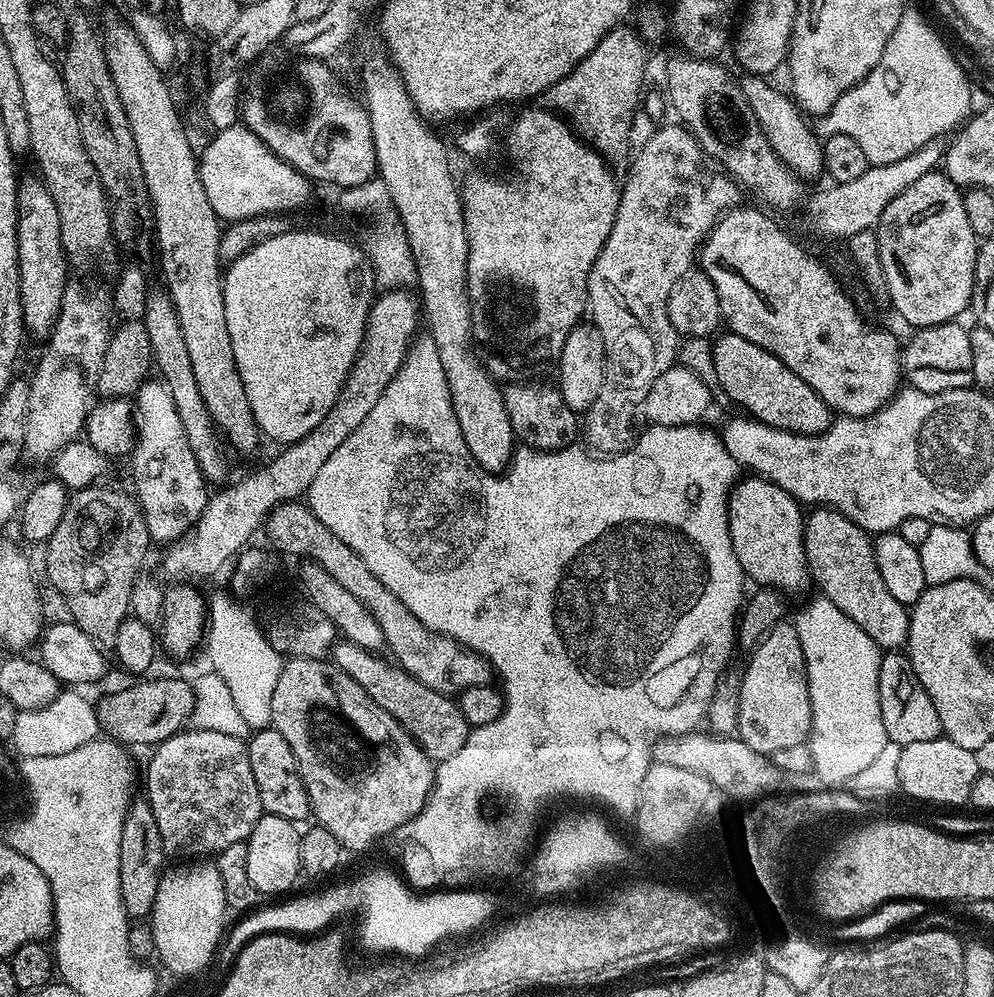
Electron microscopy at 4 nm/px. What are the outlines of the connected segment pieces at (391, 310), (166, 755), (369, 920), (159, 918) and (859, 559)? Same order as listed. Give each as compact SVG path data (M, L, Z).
M386 290L380 294L382 296L377 295L373 299L372 308L368 311L368 325L364 331L364 341L360 347L360 353L356 356L354 366L350 366L350 374L346 374L346 382L342 386L334 406L330 406L330 414L326 414L326 418L322 418L322 422L318 422L318 426L314 426L314 430L310 430L310 434L306 434L306 438L281 447L280 453L269 464L262 465L253 476L248 476L245 480L238 481L237 484L229 483L227 486L221 487L217 491L221 491L217 496L216 493L209 495L208 504L196 519L195 524L184 535L171 541L165 547L168 549L164 552L164 572L168 576L173 576L171 578L173 581L200 582L196 580L202 579L203 576L214 575L232 555L233 559L237 554L245 551L249 547L248 539L259 528L261 531L266 517L272 512L272 507L275 504L284 504L288 500L300 500L307 493L314 478L318 478L318 470L322 470L326 458L330 458L330 454L334 454L334 450L338 450L338 446L342 446L342 442L346 442L346 438L350 438L350 434L354 434L354 430L358 430L358 426L362 426L366 414L370 414L370 410L374 410L374 405L378 403L378 398L382 398L382 390L386 390L386 386L392 381L394 374L398 374L398 370L408 359L408 350L412 347L413 339L418 332L416 329L417 297L413 293L412 297L410 293L400 291L404 290Z
M189 727L187 730L175 732L170 738L166 738L161 744L151 749L152 757L148 760L148 793L146 799L150 810L154 810L154 819L158 822L158 834L162 834L165 853L172 852L176 858L212 858L216 853L226 850L233 842L245 842L248 835L254 830L260 817L265 815L262 806L262 798L258 798L258 786L254 783L254 770L250 770L250 758L248 757L247 743L238 738L232 738L230 734L224 734L218 730L202 730L201 728Z
M372 868L353 880L332 884L321 892L300 896L273 908L261 907L245 915L241 919L244 921L232 933L227 933L226 948L235 954L249 940L265 932L319 934L326 930L328 920L340 920L340 916L352 916L352 912L356 912L356 916L360 916L360 920L356 920L356 944L360 944L360 952L364 952L364 944L372 944L372 948L380 948L380 952L392 948L392 956L396 956L396 948L404 948L410 958L423 958L440 946L435 944L451 936L467 937L479 933L479 928L492 920L488 915L492 904L488 904L484 896L447 896L444 890L428 890L421 894L409 887L397 873L396 876L388 868Z
M188 860L177 864L180 865L167 867L159 880L150 917L152 936L161 962L172 973L195 977L210 966L219 949L228 907L222 876L213 861Z
M816 506L807 513L804 522L804 549L808 575L811 583L820 587L819 595L834 602L846 618L866 630L881 650L900 650L907 645L909 609L886 590L886 582L878 574L876 549L869 533L835 508Z

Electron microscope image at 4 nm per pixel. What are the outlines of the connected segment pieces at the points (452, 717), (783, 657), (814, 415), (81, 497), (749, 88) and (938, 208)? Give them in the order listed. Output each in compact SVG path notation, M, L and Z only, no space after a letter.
M344 638L333 647L330 660L347 676L354 678L354 682L358 682L358 686L362 686L362 690L366 690L366 694L370 694L370 698L374 698L374 702L386 710L386 714L393 716L431 760L439 762L454 758L454 754L462 750L470 731L466 718L462 718L459 703L438 690L430 690L430 686L418 682L418 678L405 672L391 659L383 660L382 656Z
M795 623L774 625L755 648L742 671L736 732L750 749L771 758L778 750L805 743L812 730L812 707L802 642Z
M728 330L725 333L725 336L717 335L711 341L715 383L724 387L725 394L740 407L737 409L743 410L749 417L761 420L763 424L787 432L807 436L827 432L834 419L832 409L826 402L822 402L822 398L818 398L818 394L814 394L814 390L810 390L810 386L806 386L806 382L802 382L802 378L798 378L798 374L794 374L794 370L737 332Z
M97 482L88 488L75 489L68 497L66 514L62 514L62 522L58 522L58 526L54 529L54 534L50 534L50 538L46 541L46 547L44 548L46 570L48 571L47 583L51 587L58 589L62 594L62 598L66 598L66 606L70 606L70 614L72 615L71 623L77 624L95 644L99 644L101 649L104 650L112 649L114 638L118 638L118 626L122 626L122 622L129 619L132 606L132 585L143 569L140 567L144 564L144 555L148 552L148 544L150 545L148 527L144 521L144 512L140 509L139 503L129 493L128 496L120 488L111 488L108 482Z
M744 74L741 77L738 83L742 94L750 110L754 110L754 118L758 118L758 126L762 126L762 134L766 134L774 154L778 154L778 158L782 158L782 162L786 162L786 166L790 166L801 178L821 175L824 172L821 137L814 131L813 125L806 119L805 113L801 112L791 95L785 89L783 92L782 89L775 88L771 84L773 82L771 79L751 74Z
M937 170L918 178L914 186L902 190L882 212L875 232L880 251L882 272L885 275L887 299L892 299L896 312L913 329L946 324L969 311L974 286L974 258L978 237L970 230L966 210L962 207L962 192L954 181Z

